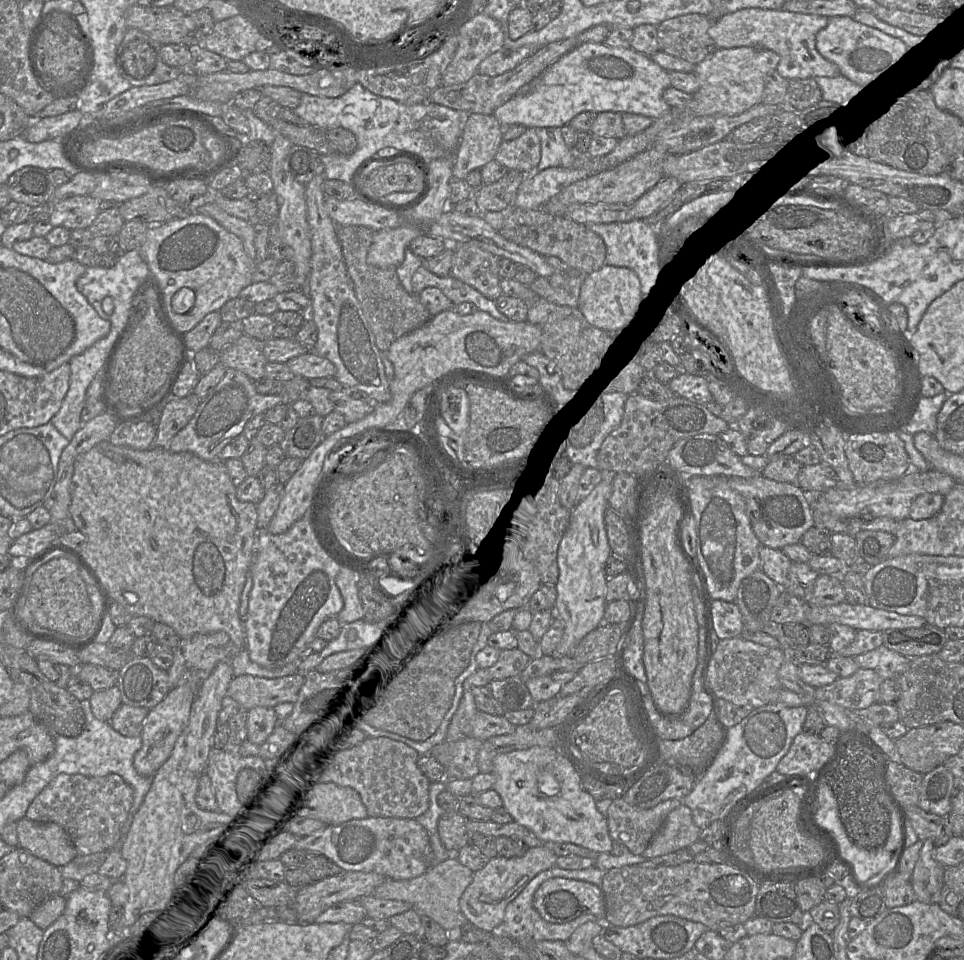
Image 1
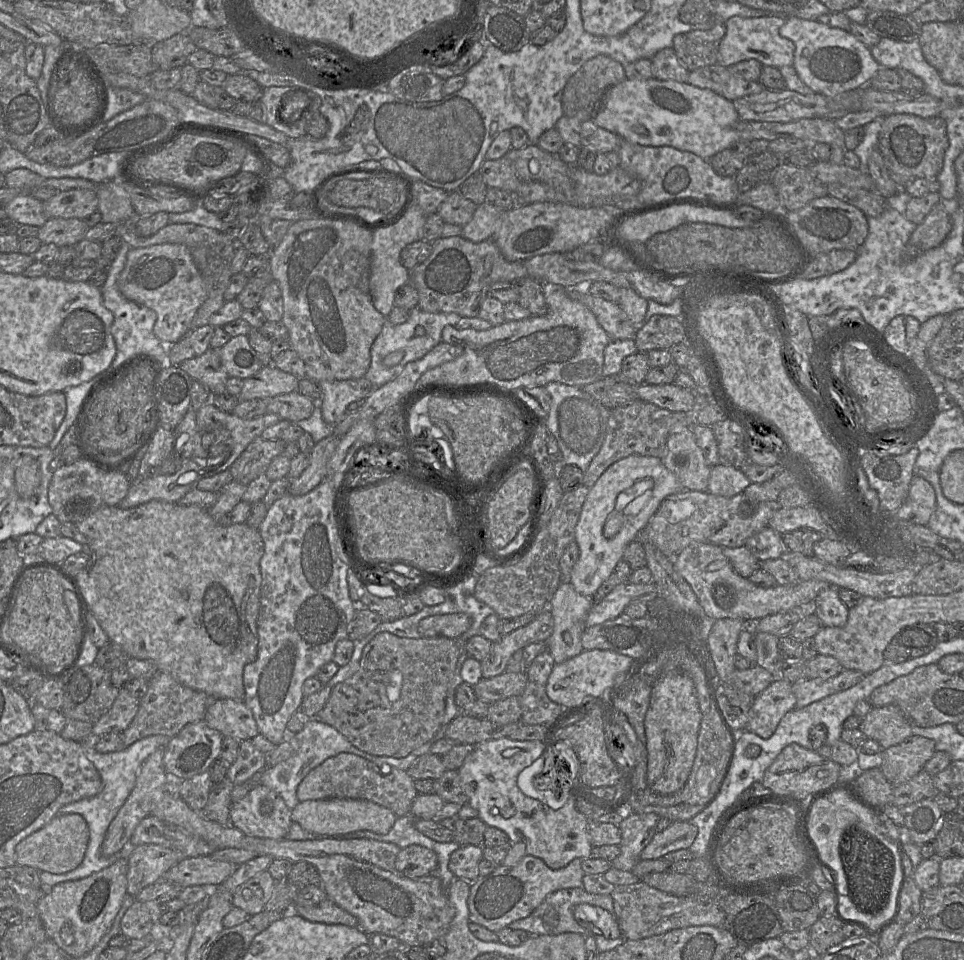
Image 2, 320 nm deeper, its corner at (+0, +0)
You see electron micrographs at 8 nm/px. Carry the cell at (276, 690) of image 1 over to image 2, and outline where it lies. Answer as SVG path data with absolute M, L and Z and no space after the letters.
M212 699L203 721L223 737L239 741L252 739L259 734L253 714L244 701Z

